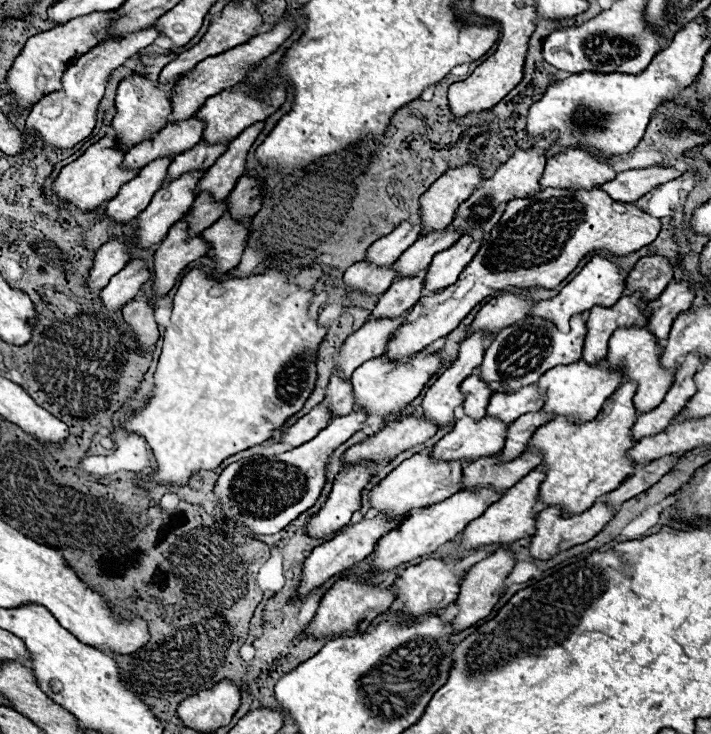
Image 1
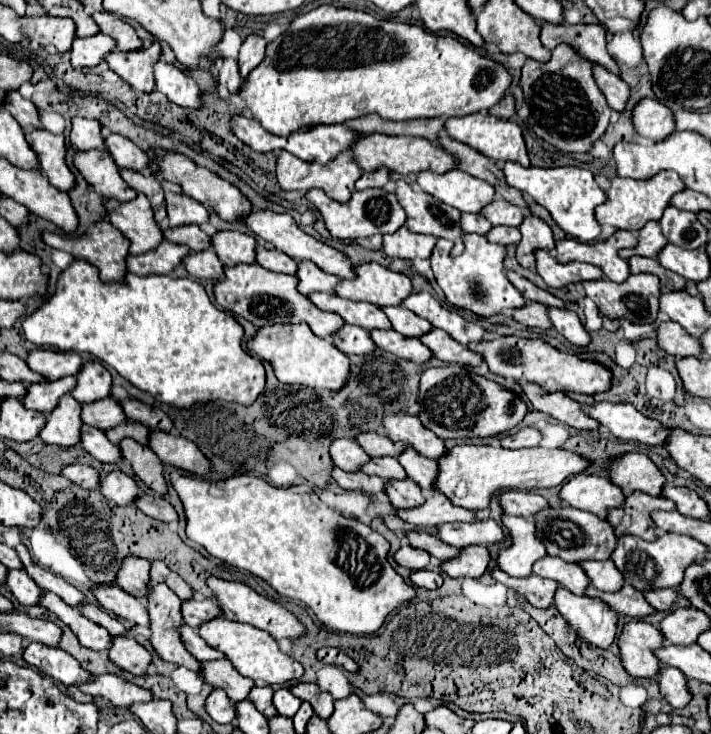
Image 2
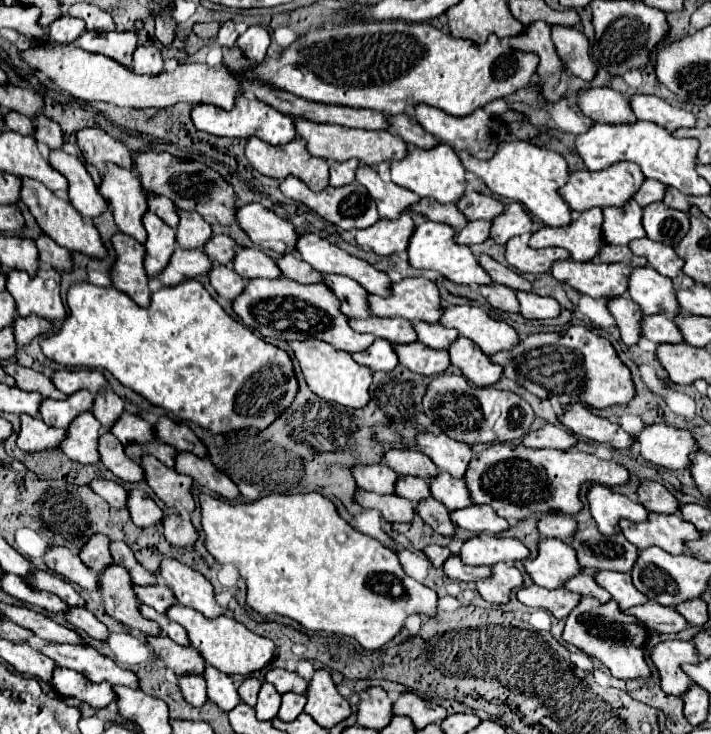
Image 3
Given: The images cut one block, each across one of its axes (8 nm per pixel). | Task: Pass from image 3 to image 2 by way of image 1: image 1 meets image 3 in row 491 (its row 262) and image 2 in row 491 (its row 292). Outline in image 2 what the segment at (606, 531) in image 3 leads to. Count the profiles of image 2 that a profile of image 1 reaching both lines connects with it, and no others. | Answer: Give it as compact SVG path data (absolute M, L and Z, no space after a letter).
M586 472L570 478L562 486L558 496L562 502L580 510L588 510L600 518L606 518L608 508L622 506L624 502L624 492L616 484L612 484L604 476L594 476Z

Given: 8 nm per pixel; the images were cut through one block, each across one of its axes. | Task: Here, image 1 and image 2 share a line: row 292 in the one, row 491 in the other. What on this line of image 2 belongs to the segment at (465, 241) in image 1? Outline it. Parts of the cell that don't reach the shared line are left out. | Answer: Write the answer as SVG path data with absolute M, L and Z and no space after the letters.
M406 446L406 450L400 454L398 462L406 470L408 478L412 478L424 492L432 490L432 484L438 476L438 462L426 456L420 456L414 448Z

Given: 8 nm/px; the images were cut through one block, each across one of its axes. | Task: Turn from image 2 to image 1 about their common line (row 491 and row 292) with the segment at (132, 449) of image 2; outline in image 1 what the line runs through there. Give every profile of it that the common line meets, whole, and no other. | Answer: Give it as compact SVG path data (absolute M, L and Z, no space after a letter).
M176 222L168 236L162 240L160 248L154 252L154 280L152 290L156 298L170 292L170 288L176 284L178 274L194 260L204 256L208 250L208 244L202 242L200 236L188 238L186 222Z

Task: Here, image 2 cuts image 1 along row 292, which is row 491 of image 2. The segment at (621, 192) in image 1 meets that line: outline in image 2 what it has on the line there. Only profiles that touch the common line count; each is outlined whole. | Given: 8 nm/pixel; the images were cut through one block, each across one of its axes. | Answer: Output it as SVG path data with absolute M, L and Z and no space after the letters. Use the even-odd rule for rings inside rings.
M520 428L514 434L500 436L500 446L456 444L454 448L448 448L444 456L438 458L438 478L434 482L434 490L450 498L454 506L462 506L468 510L482 510L488 506L492 494L500 490L552 488L560 486L568 478L588 468L588 460L584 460L582 456L562 448L538 446L540 440L542 434L536 428ZM506 448L520 448L520 450L506 450Z

